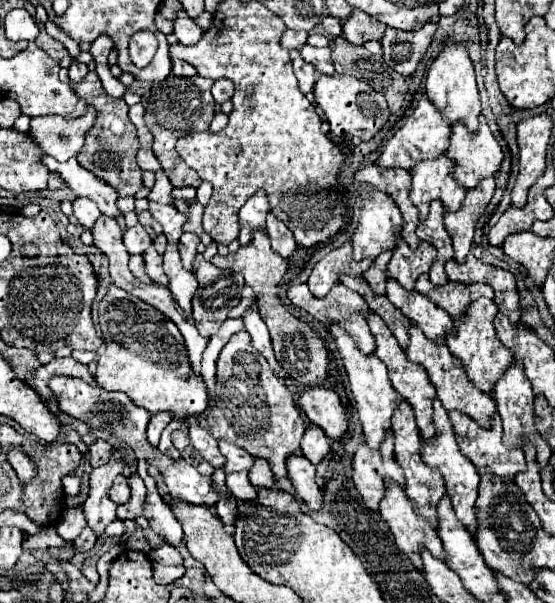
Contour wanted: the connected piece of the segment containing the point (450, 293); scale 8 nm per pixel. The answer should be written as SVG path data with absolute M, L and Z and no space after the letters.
M427 274L419 276L415 290L417 290L419 294L427 296L435 306L447 310L447 314L449 314L451 318L461 318L461 316L465 316L469 304L475 302L477 298L481 298L481 296L493 298L491 286L483 286L483 284L477 284L477 286L451 286L451 282L447 282L445 286L437 288L437 286L433 286L433 284L429 282Z

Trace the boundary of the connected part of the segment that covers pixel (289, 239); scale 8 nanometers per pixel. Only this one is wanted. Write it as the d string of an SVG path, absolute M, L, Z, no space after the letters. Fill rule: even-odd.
M273 214L267 216L267 234L269 234L269 238L271 238L273 250L275 250L281 258L287 260L287 258L297 250L293 232L291 232L287 226L283 226Z

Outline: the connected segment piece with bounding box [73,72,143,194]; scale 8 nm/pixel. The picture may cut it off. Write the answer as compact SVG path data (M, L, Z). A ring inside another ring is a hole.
M89 72L87 78L83 78L83 82L75 84L73 88L81 98L87 98L87 102L97 110L95 124L87 130L85 144L77 154L79 164L85 170L93 172L105 184L119 190L121 194L127 194L127 190L129 190L129 194L135 194L137 190L133 186L143 182L143 170L137 166L137 158L135 158L137 150L139 150L139 140L137 140L137 130L135 130L135 126L131 124L131 120L127 116L129 106L125 104L125 100L111 98L103 90L97 72Z

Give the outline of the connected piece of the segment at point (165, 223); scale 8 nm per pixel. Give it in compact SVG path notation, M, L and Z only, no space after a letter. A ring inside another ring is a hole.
M149 202L149 212L163 226L163 232L165 232L169 244L179 244L179 238L183 234L181 228L187 222L187 216L181 214L175 206L157 204L157 202Z

